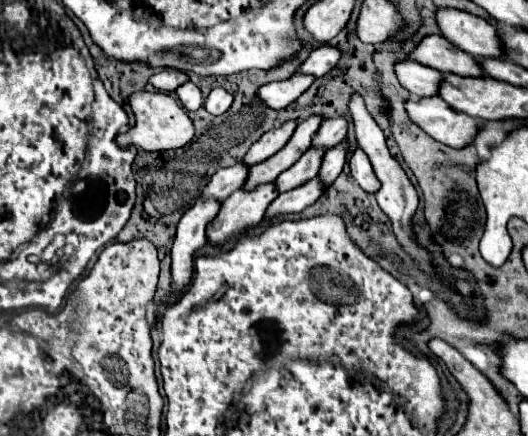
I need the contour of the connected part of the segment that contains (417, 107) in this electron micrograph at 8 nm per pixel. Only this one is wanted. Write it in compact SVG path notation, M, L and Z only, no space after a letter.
M425 96L421 100L405 100L407 116L421 126L431 138L449 144L453 148L463 148L471 144L477 134L477 120L453 110L439 96Z

